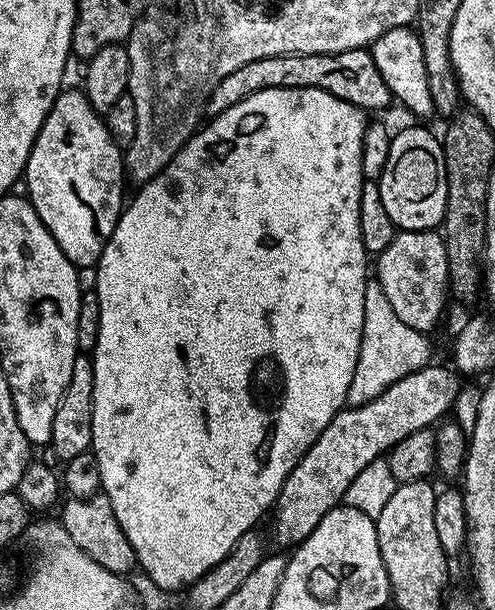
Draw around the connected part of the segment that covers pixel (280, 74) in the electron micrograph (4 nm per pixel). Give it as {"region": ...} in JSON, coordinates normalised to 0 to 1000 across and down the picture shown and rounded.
{"region":[[[715,79],[695,85],[659,85],[657,89],[568,89],[543,95],[519,95],[519,102],[495,102],[481,115],[471,115],[430,148],[426,166],[418,169],[420,192],[444,190],[463,174],[479,174],[479,167],[495,167],[511,154],[527,148],[554,144],[646,144],[729,179],[782,177],[794,170],[786,141],[778,141],[778,128],[770,128],[770,115],[754,102],[741,79]]]}

